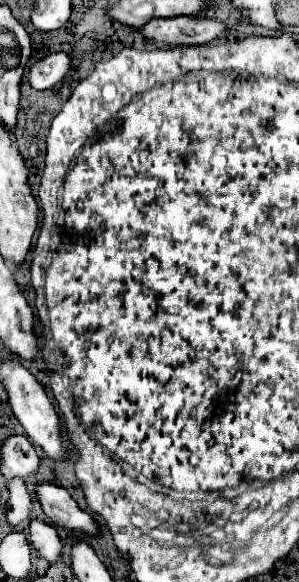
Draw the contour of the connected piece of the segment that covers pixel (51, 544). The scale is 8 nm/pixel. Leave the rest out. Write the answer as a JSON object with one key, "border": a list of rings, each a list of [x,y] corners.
{"border":[[[31,519],[31,535],[29,535],[29,543],[37,549],[37,555],[45,561],[49,561],[51,565],[63,561],[63,541],[59,539],[55,527],[47,525],[41,519]]]}

